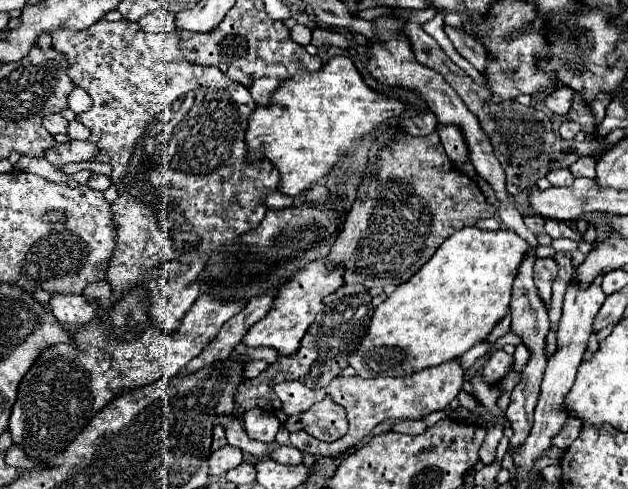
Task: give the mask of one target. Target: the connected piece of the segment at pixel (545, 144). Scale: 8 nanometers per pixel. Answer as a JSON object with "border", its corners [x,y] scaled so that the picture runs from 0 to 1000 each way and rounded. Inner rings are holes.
{"border":[[[646,47],[646,67],[656,84],[656,100],[659,100],[666,129],[697,145],[713,166],[713,174],[732,194],[742,219],[761,239],[768,268],[780,280],[790,325],[806,350],[806,391],[809,395],[822,399],[831,391],[844,391],[860,362],[873,358],[873,350],[908,342],[920,321],[943,317],[949,305],[962,297],[962,288],[946,288],[946,284],[933,284],[930,292],[920,292],[917,284],[901,288],[889,280],[882,268],[873,264],[873,235],[860,223],[834,219],[822,207],[799,207],[790,215],[777,215],[774,202],[780,198],[780,186],[755,170],[729,133],[723,133],[713,121],[713,112],[704,104],[704,96],[682,67],[675,67],[675,59],[666,47]]]}

